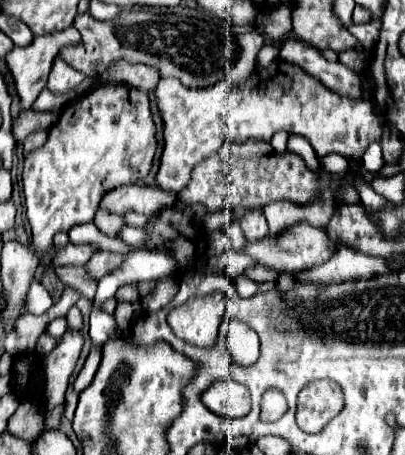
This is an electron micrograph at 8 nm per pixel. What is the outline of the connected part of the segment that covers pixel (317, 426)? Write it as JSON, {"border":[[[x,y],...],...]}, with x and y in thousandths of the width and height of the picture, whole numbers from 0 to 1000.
{"border":[[[738,870],[733,932],[748,949],[793,949],[847,901],[847,870]]]}

